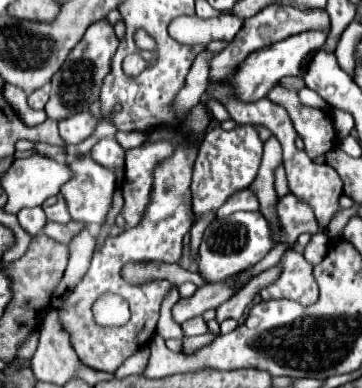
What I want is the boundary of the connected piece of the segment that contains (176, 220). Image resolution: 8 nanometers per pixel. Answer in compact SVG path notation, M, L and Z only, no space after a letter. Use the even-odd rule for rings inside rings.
M176 146L174 156L164 160L162 166L154 170L154 188L144 220L136 228L128 228L120 236L106 236L100 250L94 252L88 272L70 292L70 298L66 298L64 304L58 308L58 318L64 330L70 334L70 344L82 364L94 366L102 372L116 372L116 368L128 356L132 356L154 336L162 300L174 288L174 284L168 280L150 280L132 286L122 278L122 268L130 262L180 262L182 238L190 230L190 180L194 160L196 150ZM106 292L120 294L128 300L132 318L126 326L104 328L94 322L92 304Z

